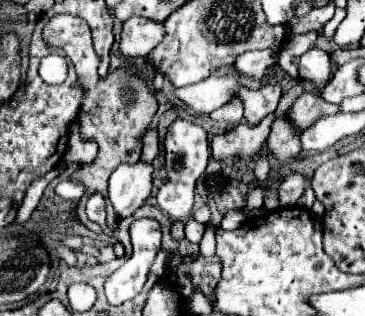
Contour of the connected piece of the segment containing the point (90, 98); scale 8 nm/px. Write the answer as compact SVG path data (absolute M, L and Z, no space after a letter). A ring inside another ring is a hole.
M115 68L113 72L107 74L107 78L95 78L85 86L85 98L83 98L81 110L79 110L81 130L83 130L83 138L91 138L91 140L97 142L99 154L97 154L97 158L95 158L95 162L91 166L83 166L79 172L75 172L71 176L71 180L81 182L87 188L87 194L77 202L77 216L79 216L81 224L85 224L89 230L99 234L99 224L87 220L87 214L85 214L87 196L95 194L95 192L105 196L107 194L107 180L109 180L111 172L119 164L137 164L139 162L141 138L143 138L147 126L151 124L155 112L157 112L155 94L149 90L147 82L139 74L135 74L133 70ZM125 84L131 84L137 90L137 98L131 104L123 102Z

